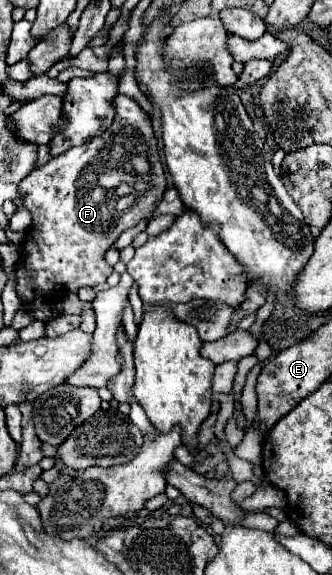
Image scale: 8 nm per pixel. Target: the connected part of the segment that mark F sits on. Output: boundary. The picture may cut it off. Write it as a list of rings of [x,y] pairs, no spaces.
[[[123,93],[115,97],[115,111],[113,125],[103,135],[91,139],[83,147],[73,147],[57,157],[51,157],[49,163],[33,169],[19,185],[23,205],[33,215],[33,225],[27,231],[21,257],[17,261],[17,295],[23,301],[31,301],[31,305],[35,305],[35,299],[47,301],[47,295],[55,285],[63,285],[65,289],[77,293],[83,285],[93,287],[105,283],[113,273],[113,267],[103,259],[105,251],[125,229],[135,227],[141,219],[151,219],[163,199],[165,171],[147,113],[135,99]]]

